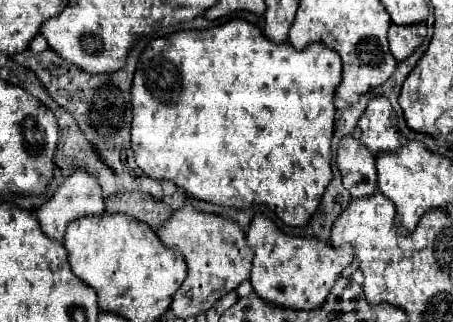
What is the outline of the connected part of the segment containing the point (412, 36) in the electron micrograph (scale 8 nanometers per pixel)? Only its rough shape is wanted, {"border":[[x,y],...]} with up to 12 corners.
{"border":[[424,24],[390,26],[388,42],[398,62],[426,38]]}

